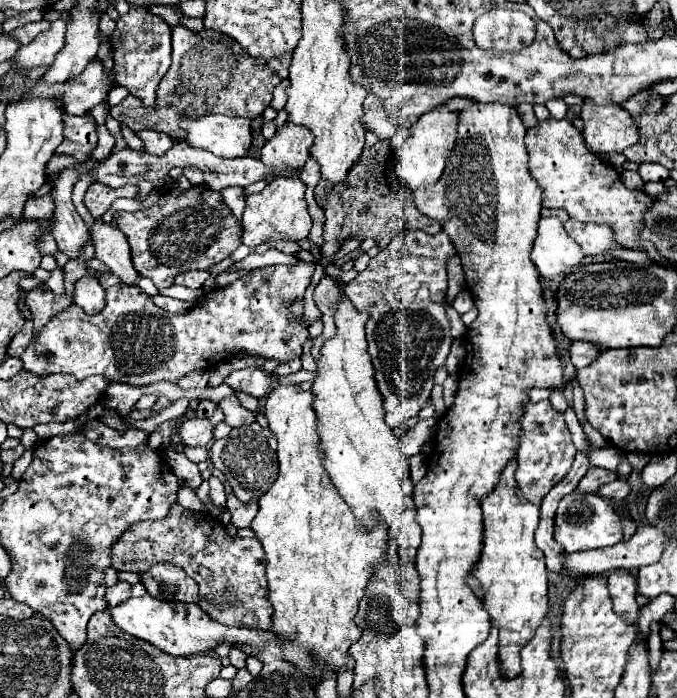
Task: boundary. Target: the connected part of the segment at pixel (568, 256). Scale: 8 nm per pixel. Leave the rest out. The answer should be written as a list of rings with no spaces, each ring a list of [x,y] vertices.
[[[550,217],[540,219],[538,223],[538,237],[530,259],[544,279],[552,279],[558,273],[570,273],[578,267],[578,263],[584,261],[584,253],[580,245],[568,237],[562,223],[556,217]]]

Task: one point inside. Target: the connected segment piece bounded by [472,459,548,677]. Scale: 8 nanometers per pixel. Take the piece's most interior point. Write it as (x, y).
(512, 571)

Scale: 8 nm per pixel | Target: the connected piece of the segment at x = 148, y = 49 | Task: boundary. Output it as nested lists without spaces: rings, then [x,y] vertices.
[[[144,5],[132,7],[116,21],[116,31],[110,39],[114,49],[116,83],[126,87],[132,95],[140,97],[146,107],[154,105],[156,87],[170,69],[170,35],[172,27],[160,15],[150,13],[150,9]]]

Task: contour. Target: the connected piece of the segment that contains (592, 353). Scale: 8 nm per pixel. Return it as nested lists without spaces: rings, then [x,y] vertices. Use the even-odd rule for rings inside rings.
[[[574,341],[574,343],[570,345],[570,357],[572,357],[572,363],[574,363],[576,369],[582,369],[582,367],[592,365],[592,361],[596,361],[598,355],[600,355],[600,351],[598,351],[596,345],[592,345],[592,343]]]

